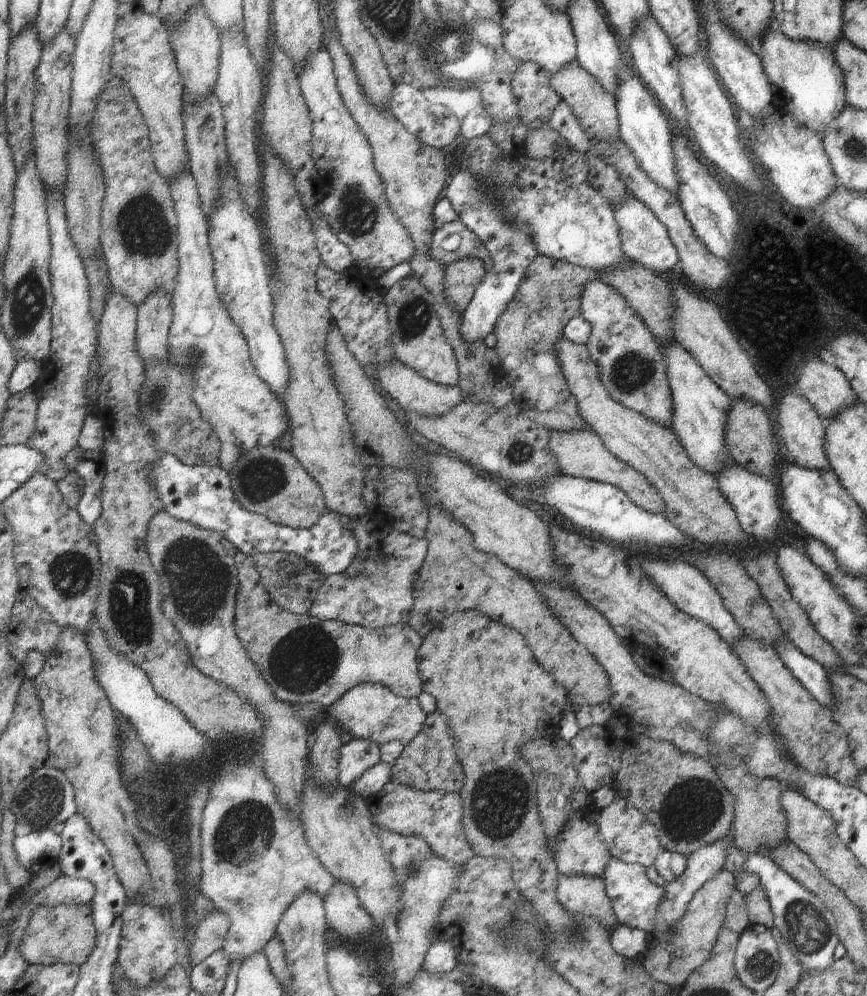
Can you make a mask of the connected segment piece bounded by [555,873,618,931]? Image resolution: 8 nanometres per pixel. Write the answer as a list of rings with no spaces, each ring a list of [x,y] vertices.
[[[558,873],[556,890],[555,898],[558,899],[559,903],[571,913],[576,914],[583,912],[587,915],[596,917],[608,931],[612,931],[615,924],[618,923],[616,916],[614,916],[610,899],[606,894],[602,878],[590,875],[568,876]]]

